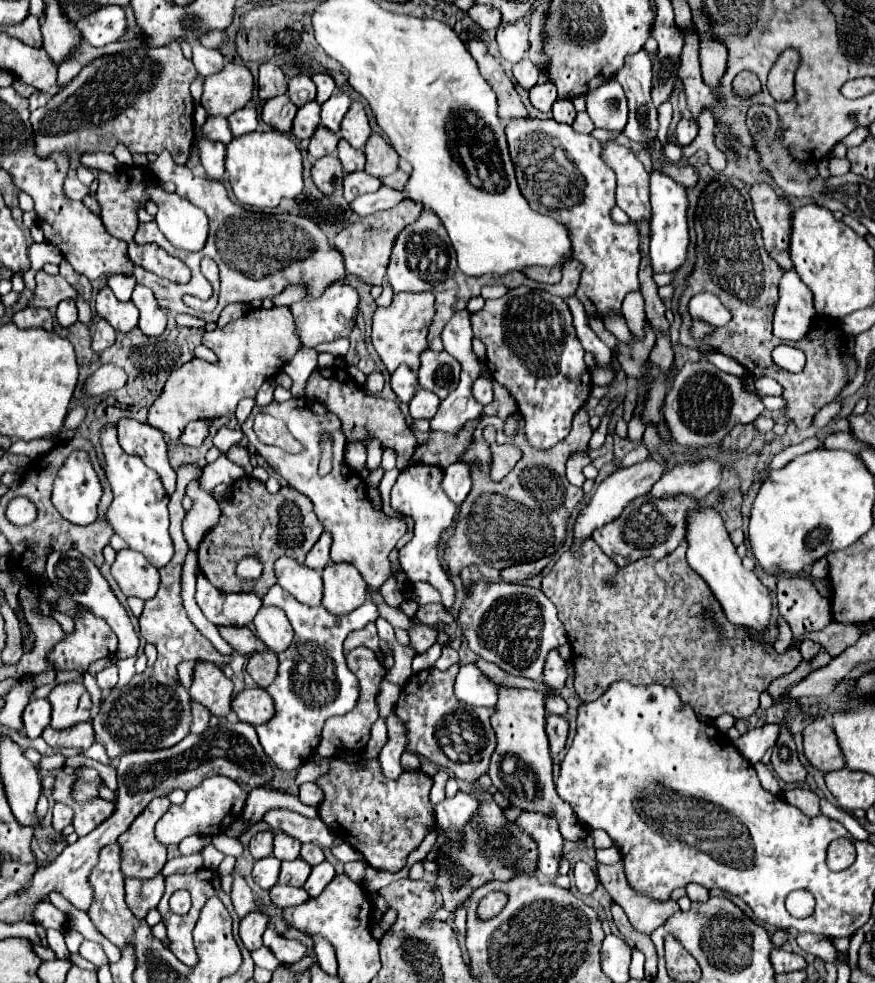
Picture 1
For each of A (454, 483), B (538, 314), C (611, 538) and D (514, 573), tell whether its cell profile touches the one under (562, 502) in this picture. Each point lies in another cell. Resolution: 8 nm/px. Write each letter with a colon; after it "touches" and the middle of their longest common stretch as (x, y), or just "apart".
A: touches (471, 485)
B: touches (553, 445)
C: apart
D: touches (521, 562)

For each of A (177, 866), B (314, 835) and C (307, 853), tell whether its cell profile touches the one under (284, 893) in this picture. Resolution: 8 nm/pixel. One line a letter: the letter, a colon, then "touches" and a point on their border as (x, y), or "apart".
A: apart
B: apart
C: apart

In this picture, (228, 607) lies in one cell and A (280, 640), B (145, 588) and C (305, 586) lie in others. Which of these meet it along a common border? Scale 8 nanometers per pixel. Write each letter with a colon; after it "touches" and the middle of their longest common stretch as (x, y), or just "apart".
A: touches (256, 613)
B: apart
C: apart

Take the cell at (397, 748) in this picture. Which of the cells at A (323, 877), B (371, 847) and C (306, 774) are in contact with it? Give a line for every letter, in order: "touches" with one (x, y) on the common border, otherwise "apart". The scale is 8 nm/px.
A: apart
B: touches (384, 772)
C: apart

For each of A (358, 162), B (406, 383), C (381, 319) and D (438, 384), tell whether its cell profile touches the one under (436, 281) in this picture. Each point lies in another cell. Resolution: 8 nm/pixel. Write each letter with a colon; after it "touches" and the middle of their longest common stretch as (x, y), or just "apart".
A: apart
B: apart
C: touches (434, 308)
D: touches (435, 350)

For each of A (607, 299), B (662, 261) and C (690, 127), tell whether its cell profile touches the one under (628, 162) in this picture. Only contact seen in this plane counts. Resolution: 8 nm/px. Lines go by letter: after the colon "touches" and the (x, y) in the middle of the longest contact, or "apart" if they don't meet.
A: touches (612, 171)
B: touches (648, 197)
C: apart

